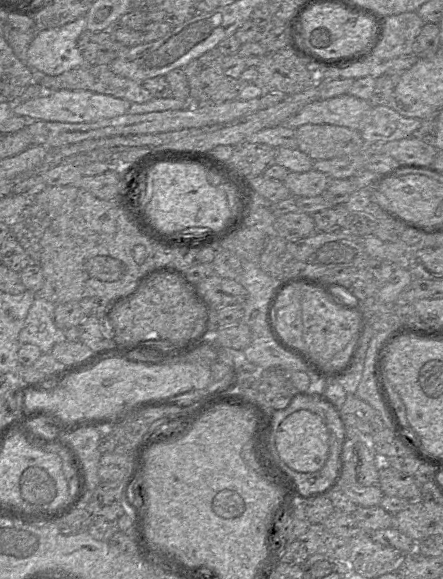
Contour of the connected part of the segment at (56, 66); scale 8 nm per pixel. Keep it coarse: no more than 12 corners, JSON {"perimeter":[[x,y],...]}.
{"perimeter":[[86,16],[38,29],[26,63],[57,76],[85,65]]}

